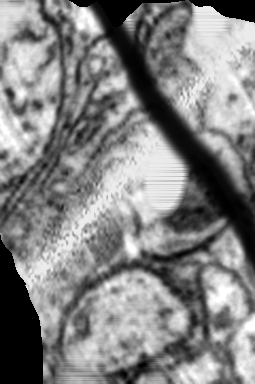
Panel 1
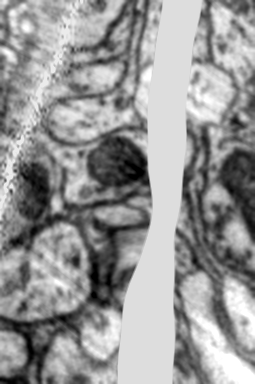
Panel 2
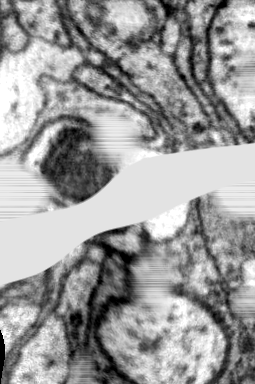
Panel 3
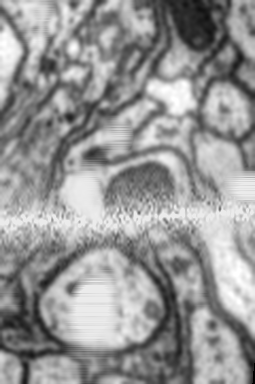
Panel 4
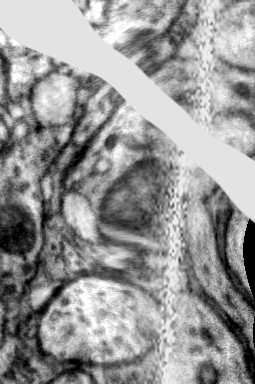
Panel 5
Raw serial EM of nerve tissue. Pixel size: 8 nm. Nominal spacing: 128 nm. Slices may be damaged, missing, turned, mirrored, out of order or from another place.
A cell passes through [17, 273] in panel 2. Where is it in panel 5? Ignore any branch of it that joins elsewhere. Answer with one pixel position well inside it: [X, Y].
[91, 320]

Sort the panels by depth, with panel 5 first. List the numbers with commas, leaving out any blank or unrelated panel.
5, 4, 3, 1, 2

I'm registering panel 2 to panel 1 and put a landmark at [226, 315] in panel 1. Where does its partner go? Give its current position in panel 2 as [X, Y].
[180, 264]

